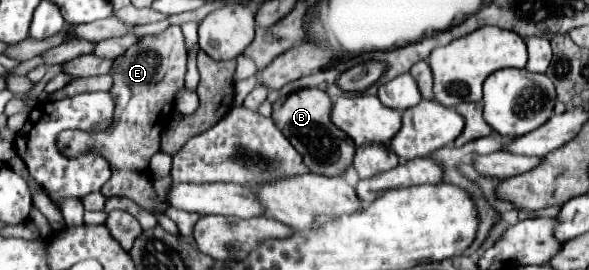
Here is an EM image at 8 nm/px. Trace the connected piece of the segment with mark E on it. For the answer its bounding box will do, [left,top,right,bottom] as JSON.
[57,27,187,213]

